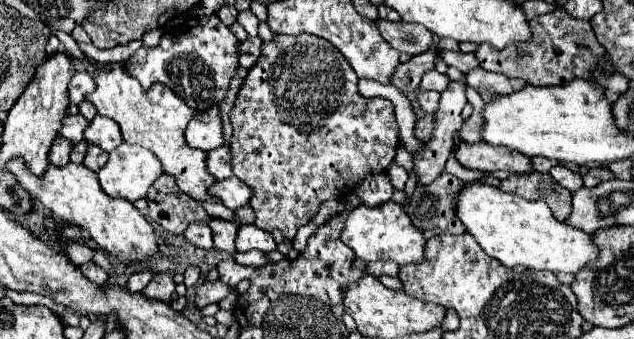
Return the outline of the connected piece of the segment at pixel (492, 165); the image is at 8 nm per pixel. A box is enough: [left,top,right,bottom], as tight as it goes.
[454,139,532,173]

